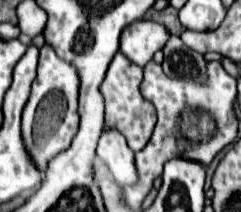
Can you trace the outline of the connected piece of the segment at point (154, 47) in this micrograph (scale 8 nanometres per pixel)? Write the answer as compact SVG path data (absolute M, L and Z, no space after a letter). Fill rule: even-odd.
M138 20L122 32L120 50L130 62L144 68L154 58L154 54L168 44L168 40L170 40L170 34L164 24Z

